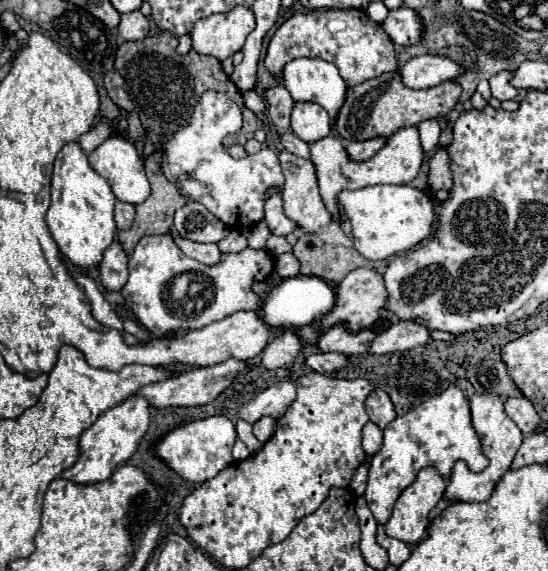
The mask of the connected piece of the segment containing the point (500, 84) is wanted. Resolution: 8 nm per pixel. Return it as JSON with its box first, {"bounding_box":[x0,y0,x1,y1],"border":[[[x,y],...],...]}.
{"bounding_box":[490,71,518,101],"border":[[[500,71],[500,73],[496,73],[496,75],[490,77],[492,95],[498,97],[500,101],[516,99],[516,95],[518,95],[518,91],[510,85],[510,79],[512,79],[512,73],[510,71]]]}

